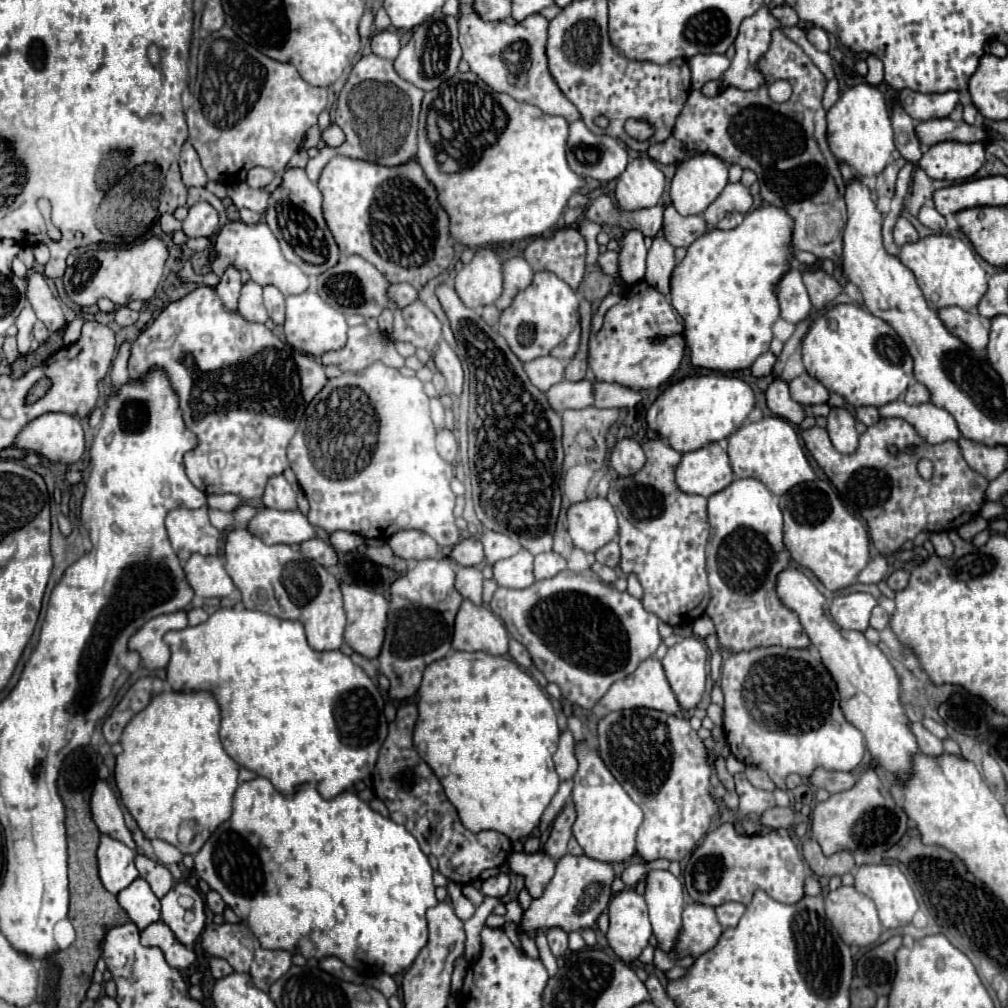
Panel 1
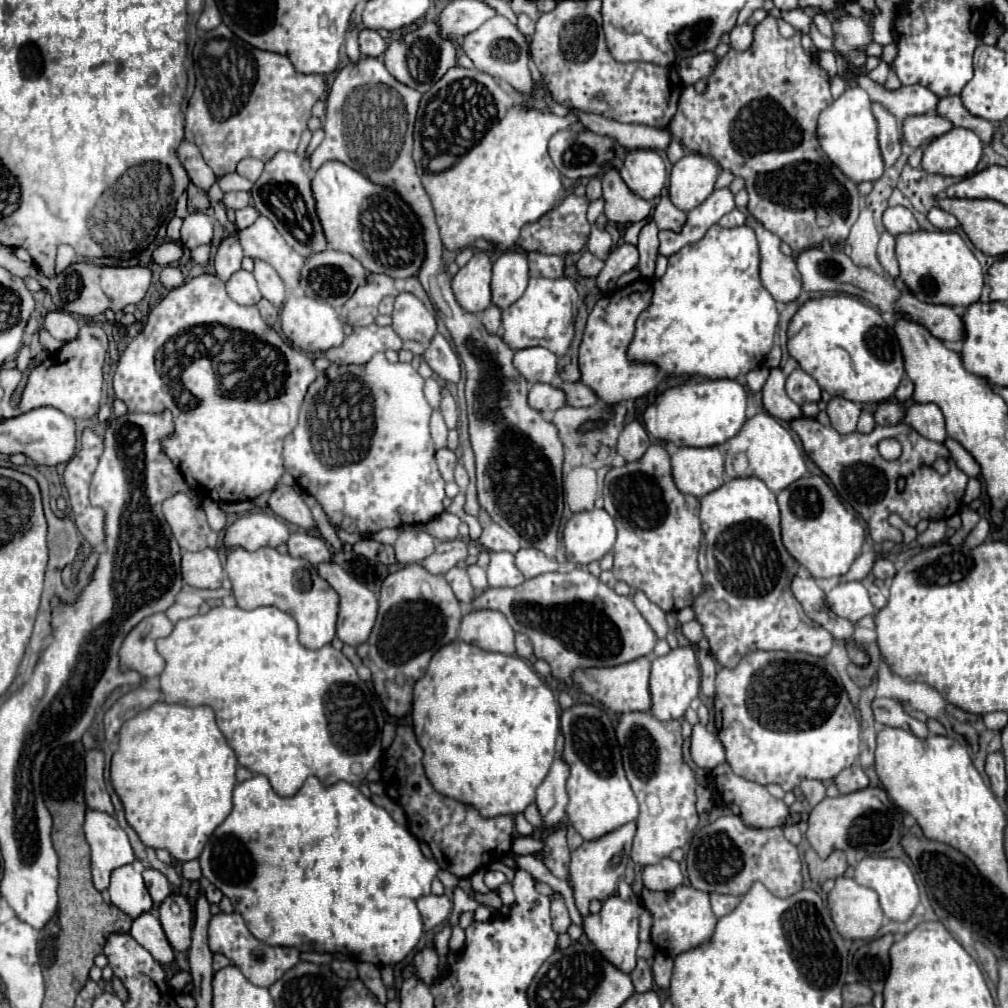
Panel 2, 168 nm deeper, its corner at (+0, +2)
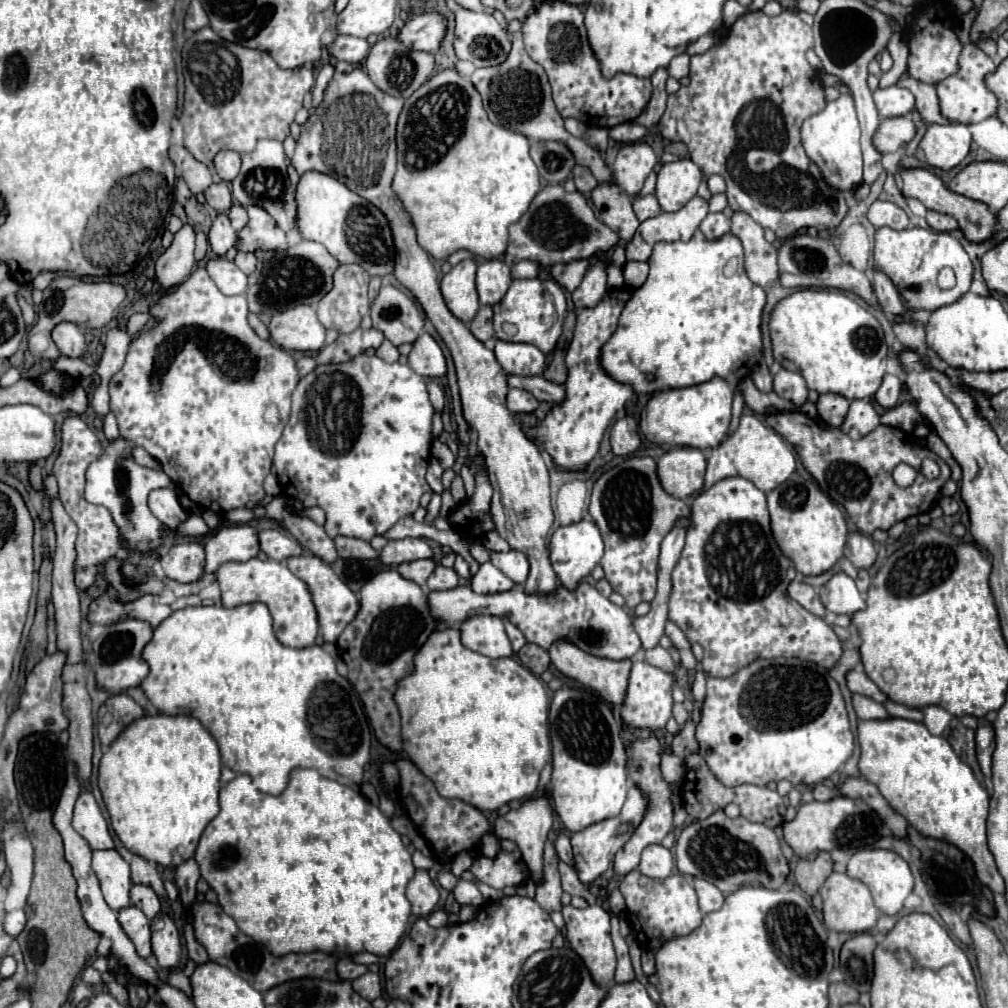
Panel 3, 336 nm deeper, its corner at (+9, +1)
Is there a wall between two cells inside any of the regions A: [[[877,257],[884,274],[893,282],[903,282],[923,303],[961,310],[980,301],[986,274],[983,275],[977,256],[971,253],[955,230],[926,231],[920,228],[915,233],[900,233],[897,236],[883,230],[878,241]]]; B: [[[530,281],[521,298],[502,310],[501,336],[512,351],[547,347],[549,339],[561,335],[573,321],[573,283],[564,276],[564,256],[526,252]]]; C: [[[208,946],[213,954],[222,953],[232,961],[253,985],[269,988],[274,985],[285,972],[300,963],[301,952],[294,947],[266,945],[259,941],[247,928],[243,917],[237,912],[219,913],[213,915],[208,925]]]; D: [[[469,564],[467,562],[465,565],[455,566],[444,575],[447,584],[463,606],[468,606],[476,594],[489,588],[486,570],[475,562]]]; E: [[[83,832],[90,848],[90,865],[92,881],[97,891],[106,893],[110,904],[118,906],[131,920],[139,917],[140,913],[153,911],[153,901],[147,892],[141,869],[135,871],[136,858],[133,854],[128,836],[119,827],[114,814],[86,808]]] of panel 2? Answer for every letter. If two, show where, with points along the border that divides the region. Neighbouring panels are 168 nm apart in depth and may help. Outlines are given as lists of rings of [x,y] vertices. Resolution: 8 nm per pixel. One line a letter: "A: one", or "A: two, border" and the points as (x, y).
A: two, border (895, 236), (894, 255), (898, 264), (899, 280)
B: two, border (563, 276), (561, 275), (556, 278), (533, 276), (530, 278)
C: one
D: two, border (464, 565), (463, 567), (468, 575), (470, 584), (476, 593)
E: two, border (134, 864), (122, 864), (115, 868), (110, 873), (106, 892)

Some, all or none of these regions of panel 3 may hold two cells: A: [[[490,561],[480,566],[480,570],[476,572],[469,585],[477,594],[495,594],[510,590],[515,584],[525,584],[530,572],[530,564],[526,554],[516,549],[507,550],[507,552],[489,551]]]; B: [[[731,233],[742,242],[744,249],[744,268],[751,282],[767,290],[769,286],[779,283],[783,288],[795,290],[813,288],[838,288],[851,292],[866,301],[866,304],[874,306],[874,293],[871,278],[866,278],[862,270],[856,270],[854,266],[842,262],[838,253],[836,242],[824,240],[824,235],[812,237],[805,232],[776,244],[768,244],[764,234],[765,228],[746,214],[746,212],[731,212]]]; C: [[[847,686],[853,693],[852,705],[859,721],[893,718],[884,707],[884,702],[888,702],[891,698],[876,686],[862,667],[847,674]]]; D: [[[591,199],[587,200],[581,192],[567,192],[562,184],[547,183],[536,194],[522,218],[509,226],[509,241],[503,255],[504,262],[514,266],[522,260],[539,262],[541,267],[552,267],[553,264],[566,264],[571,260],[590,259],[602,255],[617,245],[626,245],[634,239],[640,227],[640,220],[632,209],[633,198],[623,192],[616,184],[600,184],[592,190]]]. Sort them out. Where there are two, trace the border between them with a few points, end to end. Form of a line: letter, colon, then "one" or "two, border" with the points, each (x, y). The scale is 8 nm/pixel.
A: two, border (489, 562), (491, 561), (515, 583)
B: two, border (778, 246), (776, 255), (779, 282)
C: two, border (853, 694), (861, 693), (883, 704)
D: two, border (590, 200), (589, 203), (598, 218), (617, 235), (620, 243)

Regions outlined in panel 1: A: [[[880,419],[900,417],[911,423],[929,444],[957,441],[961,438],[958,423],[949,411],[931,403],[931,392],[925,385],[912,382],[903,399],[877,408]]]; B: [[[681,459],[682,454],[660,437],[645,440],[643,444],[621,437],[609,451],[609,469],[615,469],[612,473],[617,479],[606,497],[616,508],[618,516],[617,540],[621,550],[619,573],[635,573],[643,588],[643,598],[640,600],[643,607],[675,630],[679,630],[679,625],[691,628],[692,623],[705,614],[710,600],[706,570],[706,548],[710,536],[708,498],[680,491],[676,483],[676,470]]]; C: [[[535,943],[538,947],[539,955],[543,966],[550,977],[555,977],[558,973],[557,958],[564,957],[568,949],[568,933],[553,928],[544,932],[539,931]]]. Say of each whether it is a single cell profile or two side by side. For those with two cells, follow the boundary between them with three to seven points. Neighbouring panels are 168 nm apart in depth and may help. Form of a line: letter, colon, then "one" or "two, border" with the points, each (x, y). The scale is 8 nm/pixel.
A: two, border (903, 398), (908, 404), (930, 402)
B: two, border (642, 444), (642, 451), (645, 455), (644, 464), (631, 476), (617, 477)
C: two, border (546, 932), (545, 937), (548, 947), (556, 958)

